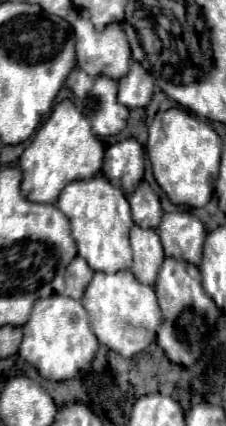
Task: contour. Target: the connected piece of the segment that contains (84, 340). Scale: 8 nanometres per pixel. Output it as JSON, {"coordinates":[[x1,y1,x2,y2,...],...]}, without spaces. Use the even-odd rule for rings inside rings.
{"coordinates":[[52,295,48,299,36,301,30,321,22,327,24,339,18,355,28,361,46,379,66,381,76,377,76,373,88,367,98,351,96,335,88,325,88,313,80,301,64,295]]}

